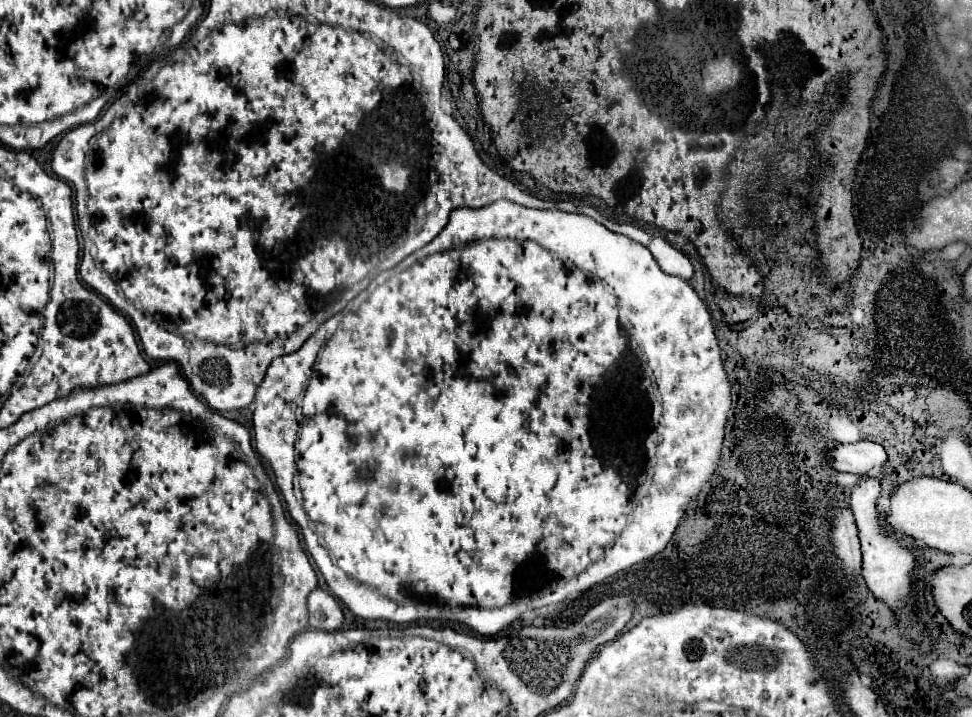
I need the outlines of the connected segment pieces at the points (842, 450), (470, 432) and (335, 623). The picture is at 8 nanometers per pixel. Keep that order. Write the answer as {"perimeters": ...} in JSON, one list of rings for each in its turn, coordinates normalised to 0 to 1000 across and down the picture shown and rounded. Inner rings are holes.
{"perimeters":[[[[882,615],[876,621],[859,621],[859,626],[851,629],[853,646],[871,660],[892,662],[898,654],[906,654],[913,646],[913,632],[904,618],[898,615]]],[[[515,278],[511,283],[505,283],[505,286],[497,289],[497,291],[468,291],[468,294],[464,294],[464,305],[462,305],[460,317],[441,342],[437,342],[435,347],[431,347],[425,356],[421,356],[402,381],[388,384],[388,395],[387,389],[383,391],[378,403],[371,411],[367,411],[363,420],[359,420],[359,425],[351,437],[347,437],[336,450],[332,450],[326,459],[326,464],[320,467],[312,478],[312,484],[308,490],[297,492],[297,495],[289,495],[277,509],[275,523],[273,523],[264,551],[262,551],[262,576],[260,576],[262,626],[269,635],[269,640],[275,649],[279,649],[279,654],[283,660],[283,674],[285,674],[289,690],[295,699],[295,710],[297,710],[299,721],[308,732],[309,743],[314,755],[314,767],[324,780],[324,785],[326,785],[328,796],[332,799],[341,827],[353,844],[357,844],[361,855],[365,855],[367,861],[376,865],[393,863],[407,869],[423,869],[423,866],[435,863],[435,861],[439,866],[455,861],[455,865],[459,863],[460,866],[469,866],[483,872],[495,886],[507,887],[520,877],[522,872],[532,866],[538,852],[540,852],[540,847],[548,849],[548,847],[577,841],[581,834],[593,834],[612,815],[620,812],[622,805],[629,805],[635,796],[647,794],[649,788],[653,788],[657,782],[670,780],[670,777],[674,777],[676,771],[680,771],[686,763],[686,757],[690,755],[701,721],[707,713],[707,704],[713,696],[717,696],[719,685],[734,665],[734,657],[740,649],[742,623],[744,623],[744,612],[746,612],[748,576],[752,570],[752,534],[748,529],[746,506],[744,509],[742,506],[744,506],[742,484],[740,484],[740,476],[738,476],[738,467],[736,467],[736,459],[734,459],[734,450],[731,450],[731,439],[729,439],[725,423],[719,417],[719,411],[715,409],[715,403],[707,392],[682,381],[678,375],[676,364],[670,358],[670,353],[666,353],[666,347],[662,342],[657,342],[655,336],[649,336],[647,331],[641,331],[639,325],[627,322],[624,317],[620,317],[618,311],[614,311],[612,305],[608,305],[604,300],[590,300],[590,297],[579,297],[579,294],[573,294],[573,291],[571,294],[552,294],[552,291],[536,289],[532,283]],[[647,452],[653,459],[649,464],[648,473],[645,460],[643,460],[643,456],[647,455]],[[674,529],[676,529],[678,543],[674,537]]],[[[324,821],[318,830],[318,872],[332,880],[351,877],[355,861],[349,838],[332,821]]]]}

